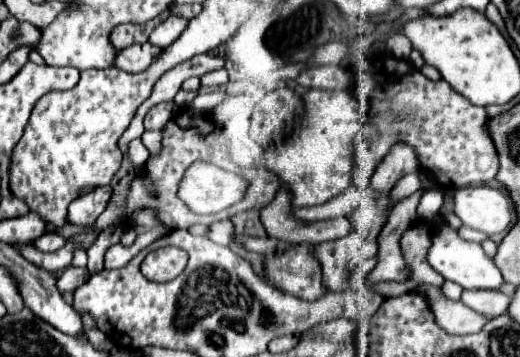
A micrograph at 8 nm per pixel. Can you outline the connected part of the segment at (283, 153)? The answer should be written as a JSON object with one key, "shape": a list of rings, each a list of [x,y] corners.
{"shape":[[[308,90],[304,94],[300,128],[294,130],[292,138],[264,152],[264,166],[276,172],[280,180],[290,186],[290,192],[294,194],[294,208],[324,204],[350,186],[354,166],[352,140],[368,122],[368,116],[360,114],[360,106],[362,102],[354,92]]]}

